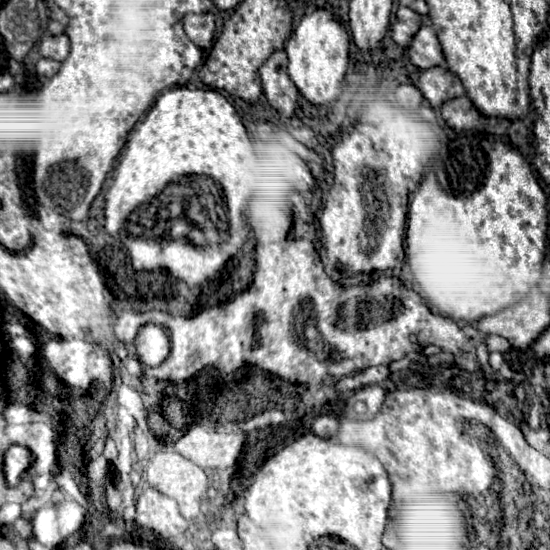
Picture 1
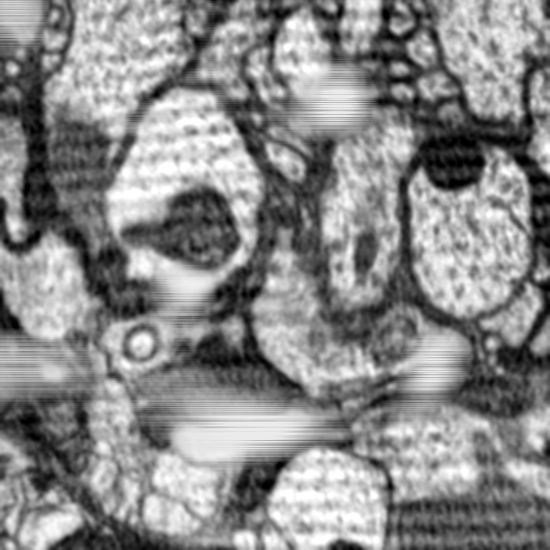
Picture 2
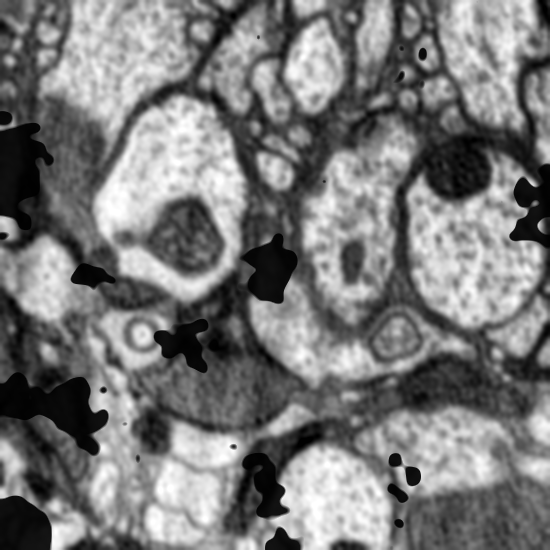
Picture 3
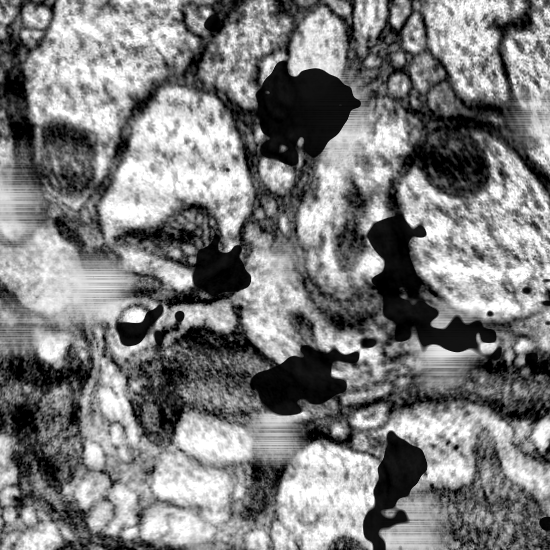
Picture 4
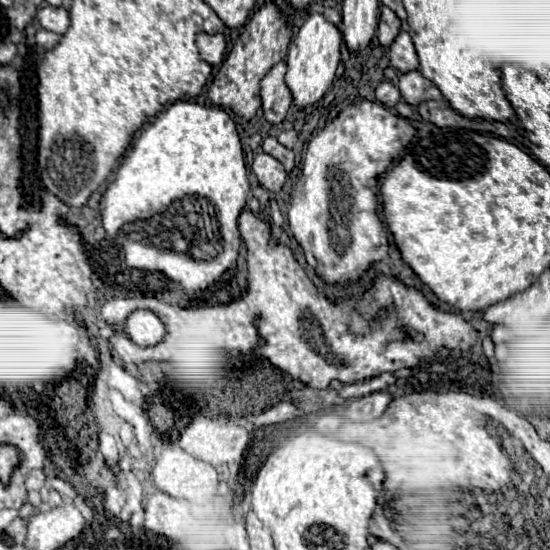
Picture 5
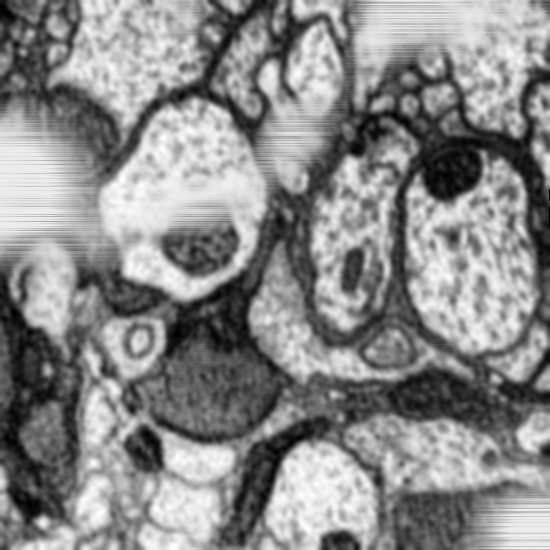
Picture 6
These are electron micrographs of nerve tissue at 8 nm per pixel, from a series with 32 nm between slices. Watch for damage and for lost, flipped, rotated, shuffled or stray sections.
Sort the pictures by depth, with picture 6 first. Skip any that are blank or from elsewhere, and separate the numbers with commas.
6, 3, 2, 4, 5, 1

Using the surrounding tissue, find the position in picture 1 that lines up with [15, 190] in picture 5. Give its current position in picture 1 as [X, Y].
[13, 207]

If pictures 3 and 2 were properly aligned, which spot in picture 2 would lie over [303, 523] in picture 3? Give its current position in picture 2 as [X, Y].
[303, 520]

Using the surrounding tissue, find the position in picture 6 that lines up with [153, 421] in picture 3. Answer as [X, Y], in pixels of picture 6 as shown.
[148, 434]

